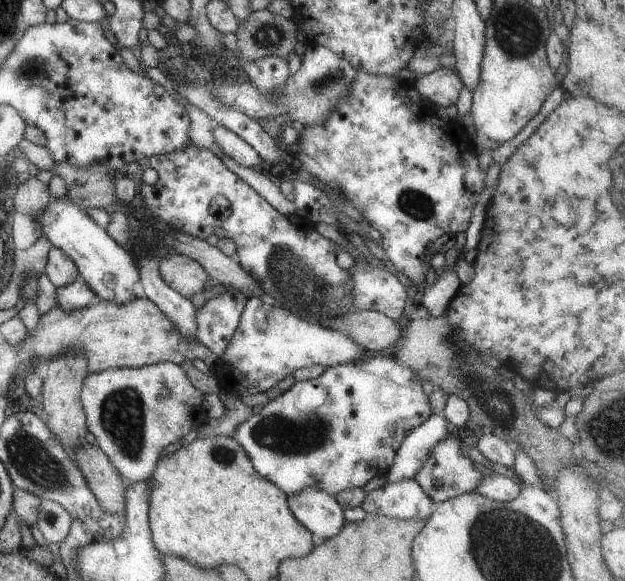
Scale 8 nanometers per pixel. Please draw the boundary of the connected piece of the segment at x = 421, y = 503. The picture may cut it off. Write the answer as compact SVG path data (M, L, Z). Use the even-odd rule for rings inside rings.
M414 478L387 482L363 496L361 508L369 514L409 520L425 518L431 514L431 499Z

